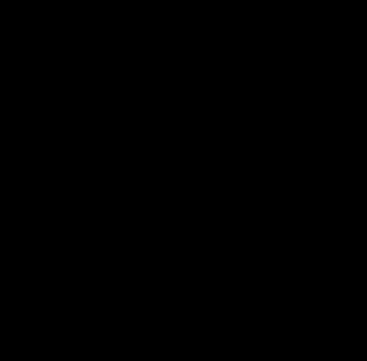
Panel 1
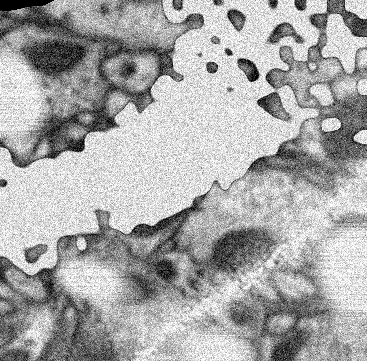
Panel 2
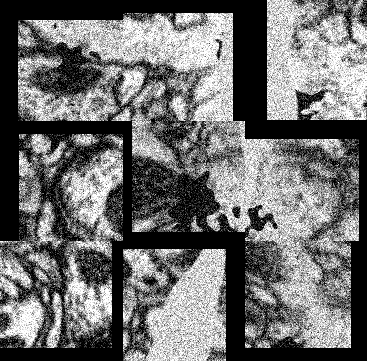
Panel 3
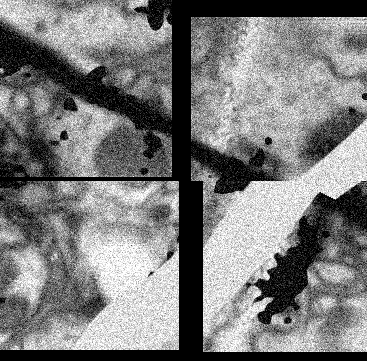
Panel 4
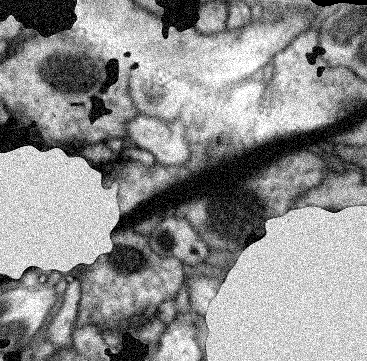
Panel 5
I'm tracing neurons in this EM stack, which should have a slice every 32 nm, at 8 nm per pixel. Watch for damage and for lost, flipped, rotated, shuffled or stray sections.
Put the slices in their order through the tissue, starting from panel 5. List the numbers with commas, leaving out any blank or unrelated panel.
5, 3, 2, 4

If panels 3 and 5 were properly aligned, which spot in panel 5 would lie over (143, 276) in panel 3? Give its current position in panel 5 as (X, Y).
(187, 247)

